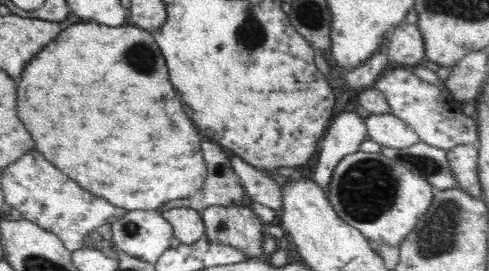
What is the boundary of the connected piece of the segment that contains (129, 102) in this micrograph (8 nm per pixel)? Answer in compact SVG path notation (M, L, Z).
M89 21L74 23L67 29L60 30L60 34L24 66L20 80L17 81L16 96L18 96L18 114L20 114L18 118L24 122L26 129L30 130L30 135L36 142L35 149L40 150L40 154L46 156L46 160L54 162L62 173L74 180L81 188L96 197L106 199L114 207L122 208L124 211L162 212L169 201L188 199L204 187L207 170L200 148L202 138L196 126L192 124L192 120L188 118L188 114L184 112L184 106L180 104L174 92L174 86L170 84L164 56L160 54L160 47L156 44L151 31L131 25L106 26Z

